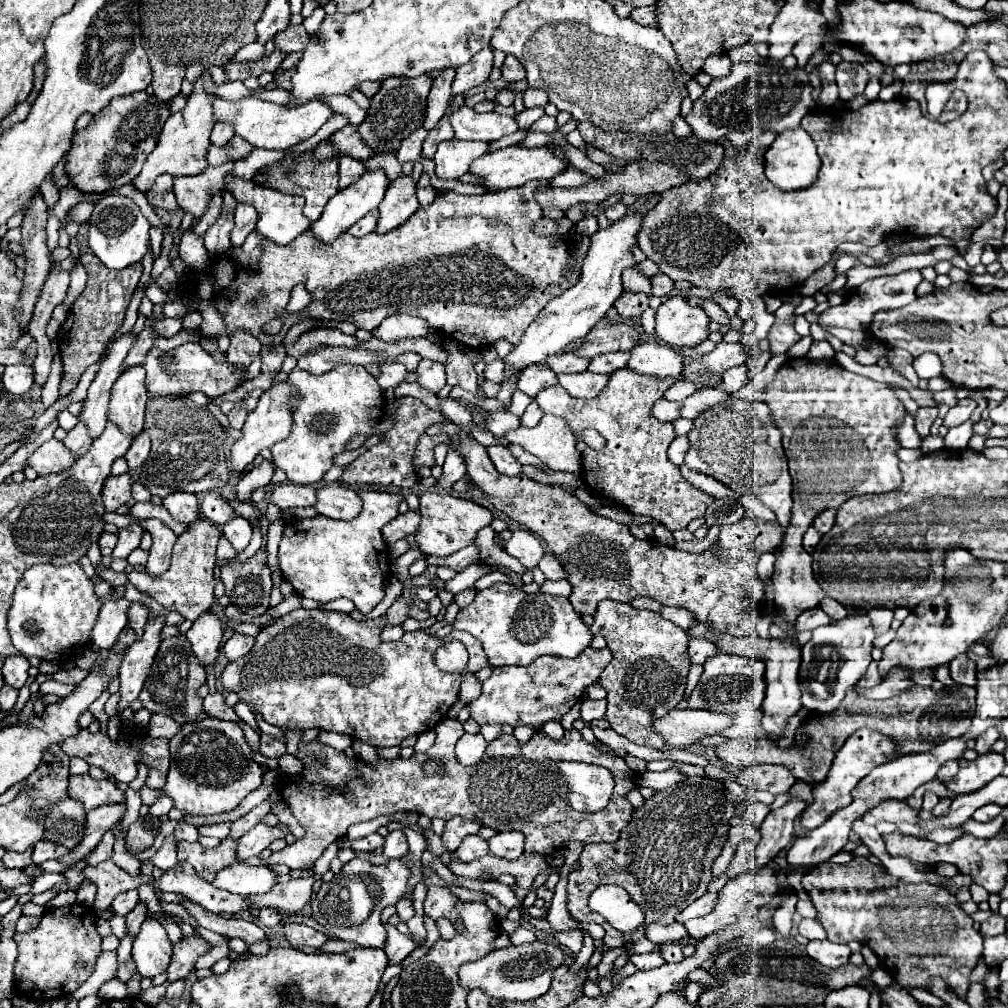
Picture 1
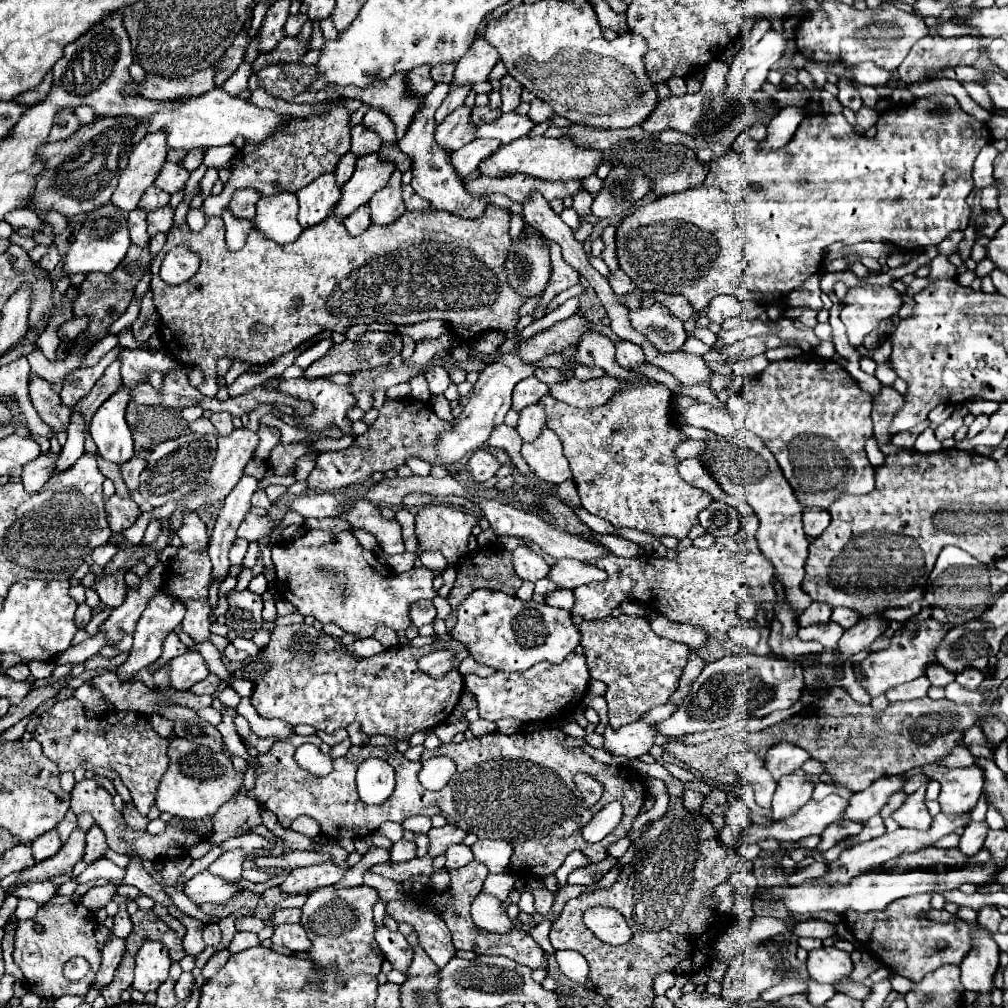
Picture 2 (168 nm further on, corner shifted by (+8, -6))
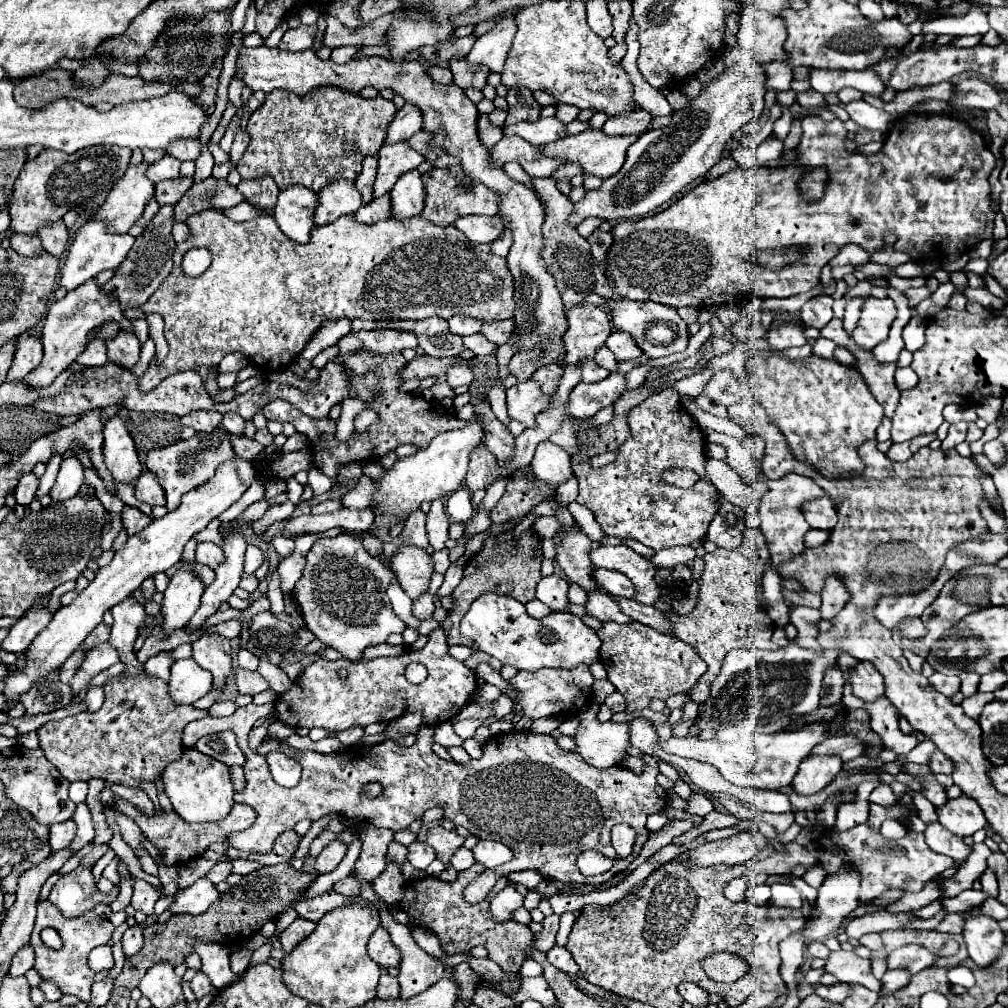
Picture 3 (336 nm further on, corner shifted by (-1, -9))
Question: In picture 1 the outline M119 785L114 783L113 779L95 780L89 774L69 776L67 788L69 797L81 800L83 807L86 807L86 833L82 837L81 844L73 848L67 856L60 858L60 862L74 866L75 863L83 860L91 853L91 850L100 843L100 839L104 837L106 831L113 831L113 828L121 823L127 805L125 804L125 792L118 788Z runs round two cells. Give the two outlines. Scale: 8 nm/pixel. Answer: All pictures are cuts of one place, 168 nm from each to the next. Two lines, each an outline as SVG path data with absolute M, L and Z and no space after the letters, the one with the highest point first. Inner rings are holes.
M89 774L70 775L68 778L68 795L81 800L86 811L106 804L125 803L125 792L113 779L95 780Z
M116 803L98 806L98 808L87 811L86 833L82 837L81 844L73 848L67 856L60 858L60 862L74 866L75 863L87 857L91 850L100 843L104 833L113 831L113 828L121 823L126 809L125 803Z

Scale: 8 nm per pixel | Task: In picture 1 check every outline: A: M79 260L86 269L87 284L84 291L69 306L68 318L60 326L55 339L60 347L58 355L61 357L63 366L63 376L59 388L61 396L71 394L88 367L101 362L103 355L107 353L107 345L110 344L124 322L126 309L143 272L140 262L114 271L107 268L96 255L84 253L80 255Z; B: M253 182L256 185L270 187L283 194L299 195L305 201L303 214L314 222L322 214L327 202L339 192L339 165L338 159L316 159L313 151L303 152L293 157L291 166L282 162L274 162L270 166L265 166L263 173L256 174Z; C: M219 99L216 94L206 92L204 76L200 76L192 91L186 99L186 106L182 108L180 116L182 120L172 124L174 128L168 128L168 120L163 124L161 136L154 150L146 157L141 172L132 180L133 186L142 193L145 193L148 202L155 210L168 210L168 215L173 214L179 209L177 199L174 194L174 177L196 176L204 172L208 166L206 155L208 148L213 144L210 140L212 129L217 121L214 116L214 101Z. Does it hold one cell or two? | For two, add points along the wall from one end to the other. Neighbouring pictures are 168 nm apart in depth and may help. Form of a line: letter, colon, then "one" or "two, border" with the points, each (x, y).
A: one
B: one
C: two, border (173, 177), (169, 173), (162, 173), (149, 189), (144, 192)

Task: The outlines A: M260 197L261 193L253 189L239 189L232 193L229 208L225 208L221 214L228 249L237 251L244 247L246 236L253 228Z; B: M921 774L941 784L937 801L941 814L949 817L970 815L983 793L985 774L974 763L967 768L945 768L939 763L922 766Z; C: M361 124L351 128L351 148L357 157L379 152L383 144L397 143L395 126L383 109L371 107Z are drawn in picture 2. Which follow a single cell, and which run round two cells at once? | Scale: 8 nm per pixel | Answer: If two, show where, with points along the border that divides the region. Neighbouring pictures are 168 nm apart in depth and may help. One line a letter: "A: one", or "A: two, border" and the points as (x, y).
A: two, border (229, 208), (236, 217), (252, 221)
B: one
C: two, border (362, 123), (371, 127), (381, 137), (383, 143)

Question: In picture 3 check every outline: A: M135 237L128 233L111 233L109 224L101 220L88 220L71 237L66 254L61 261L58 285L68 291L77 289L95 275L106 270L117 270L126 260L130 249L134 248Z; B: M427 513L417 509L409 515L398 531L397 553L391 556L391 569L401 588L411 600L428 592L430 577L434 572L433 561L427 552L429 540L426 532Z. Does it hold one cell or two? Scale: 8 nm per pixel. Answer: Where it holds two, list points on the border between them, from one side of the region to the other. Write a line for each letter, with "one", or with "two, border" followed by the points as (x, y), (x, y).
A: one
B: two, border (399, 543), (405, 541), (424, 549)

